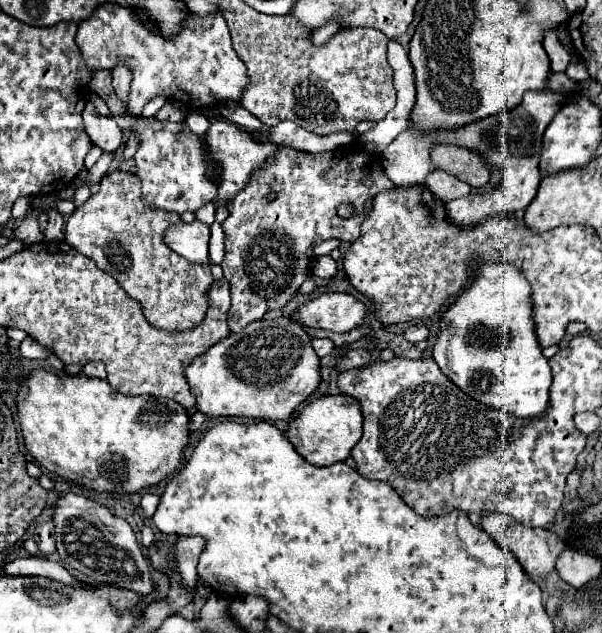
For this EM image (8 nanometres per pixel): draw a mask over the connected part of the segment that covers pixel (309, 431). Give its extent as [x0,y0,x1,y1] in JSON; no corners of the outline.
[287,396,363,466]

